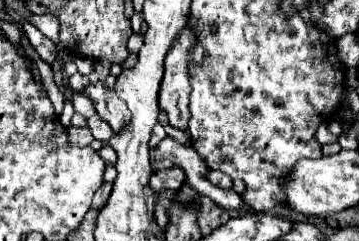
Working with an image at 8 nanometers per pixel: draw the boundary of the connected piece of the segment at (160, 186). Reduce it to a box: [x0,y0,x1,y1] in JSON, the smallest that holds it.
[151,166,185,194]

